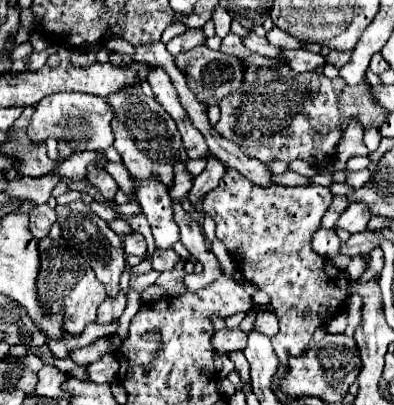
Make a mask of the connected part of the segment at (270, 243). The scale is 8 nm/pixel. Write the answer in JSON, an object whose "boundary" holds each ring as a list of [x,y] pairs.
{"boundary":[[[226,169],[222,181],[216,189],[208,191],[202,199],[202,211],[206,217],[216,223],[216,237],[224,243],[228,253],[232,255],[242,277],[256,285],[270,297],[270,305],[280,321],[280,331],[272,337],[272,347],[280,359],[280,365],[288,365],[290,357],[298,357],[308,351],[308,343],[312,333],[336,317],[338,311],[344,309],[346,299],[350,297],[350,279],[338,269],[330,259],[318,255],[312,249],[312,235],[320,229],[320,221],[326,209],[332,203],[332,193],[328,187],[310,185],[310,187],[258,187],[250,183],[236,169]]]}

